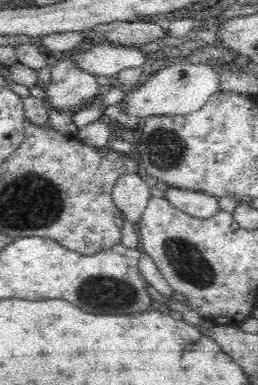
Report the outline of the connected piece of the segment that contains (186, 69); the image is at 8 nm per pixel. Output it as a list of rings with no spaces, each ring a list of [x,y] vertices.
[[[213,61],[197,64],[177,62],[170,66],[161,66],[142,86],[129,88],[119,103],[121,110],[130,116],[137,116],[141,122],[156,115],[176,116],[192,114],[200,110],[210,96],[220,91],[220,73],[216,71]]]

